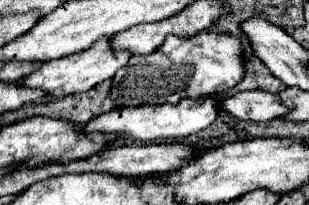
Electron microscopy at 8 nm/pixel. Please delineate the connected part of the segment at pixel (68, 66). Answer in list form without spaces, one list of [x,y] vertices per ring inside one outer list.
[[[101,38],[91,48],[83,50],[83,52],[77,52],[77,54],[71,54],[71,56],[65,56],[65,58],[59,58],[59,60],[43,62],[37,70],[33,70],[31,74],[23,76],[19,80],[19,86],[41,88],[45,92],[45,98],[53,102],[53,100],[59,100],[61,96],[85,92],[85,90],[93,88],[95,84],[113,78],[113,74],[119,68],[123,68],[129,62],[129,58],[131,58],[129,52],[113,52],[109,48],[109,38]]]

